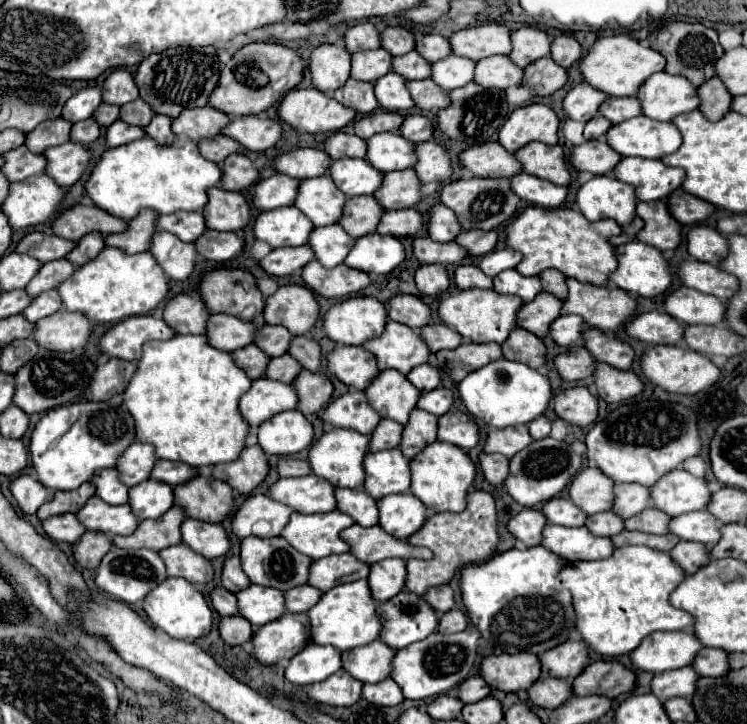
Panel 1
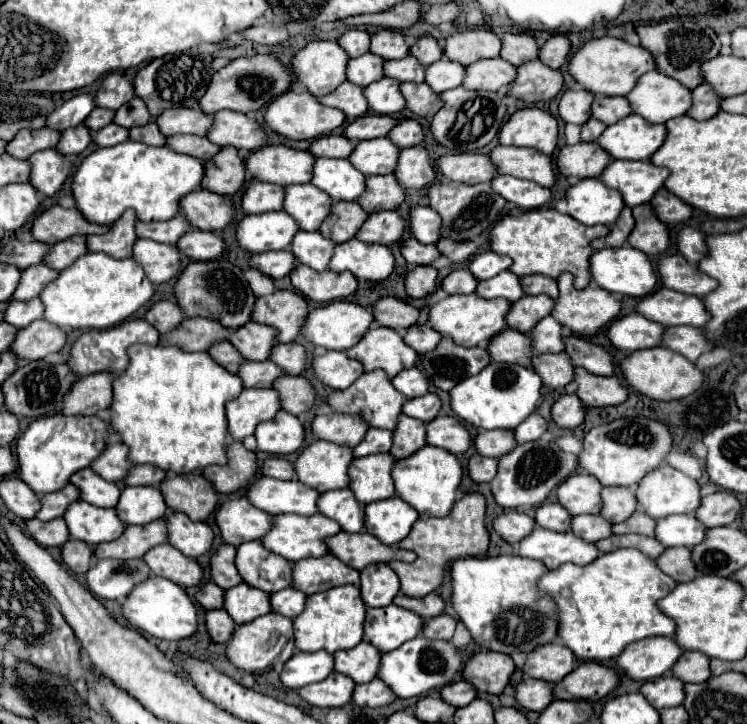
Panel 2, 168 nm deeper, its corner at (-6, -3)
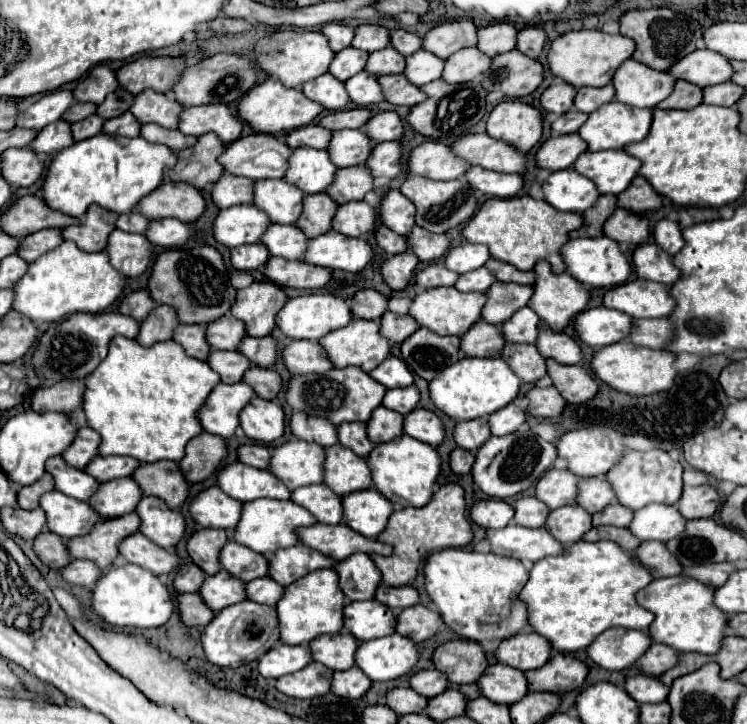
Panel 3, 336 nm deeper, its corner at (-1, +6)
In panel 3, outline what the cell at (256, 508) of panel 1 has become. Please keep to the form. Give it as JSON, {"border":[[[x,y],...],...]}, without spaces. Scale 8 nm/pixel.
{"border":[[[208,487],[200,491],[190,501],[190,517],[194,523],[202,527],[214,529],[232,529],[240,519],[242,503],[230,499],[226,493],[218,491],[216,487]]]}

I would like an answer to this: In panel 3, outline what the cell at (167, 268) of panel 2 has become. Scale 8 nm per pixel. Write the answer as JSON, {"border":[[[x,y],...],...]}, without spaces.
{"border":[[[118,229],[110,233],[104,251],[108,253],[110,265],[126,277],[142,275],[154,259],[152,245],[144,235],[130,235]]]}

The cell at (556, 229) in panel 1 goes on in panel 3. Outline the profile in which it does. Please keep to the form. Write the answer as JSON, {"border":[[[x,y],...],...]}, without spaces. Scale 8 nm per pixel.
{"border":[[[518,195],[510,199],[488,199],[466,223],[462,237],[468,243],[484,243],[494,259],[510,263],[522,271],[530,271],[538,259],[546,259],[554,273],[564,273],[560,247],[568,241],[568,233],[582,227],[582,215],[554,211],[546,201]]]}

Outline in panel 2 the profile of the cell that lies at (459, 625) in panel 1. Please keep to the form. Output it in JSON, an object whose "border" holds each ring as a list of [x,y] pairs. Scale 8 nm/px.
{"border":[[[441,614],[441,616],[427,620],[425,626],[423,626],[423,632],[425,632],[425,636],[431,636],[433,640],[443,640],[443,638],[451,640],[455,626],[457,626],[457,620],[453,616]]]}

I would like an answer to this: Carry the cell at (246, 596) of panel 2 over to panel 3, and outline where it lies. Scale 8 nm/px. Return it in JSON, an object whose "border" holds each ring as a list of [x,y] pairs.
{"border":[[[222,569],[216,575],[208,575],[204,579],[198,595],[212,611],[220,611],[230,603],[240,603],[246,599],[244,583],[240,579],[234,579],[232,575],[226,575],[226,571]]]}

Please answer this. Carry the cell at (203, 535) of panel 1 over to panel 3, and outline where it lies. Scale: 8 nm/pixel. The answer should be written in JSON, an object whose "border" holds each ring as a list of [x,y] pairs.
{"border":[[[142,497],[136,505],[140,517],[140,533],[156,545],[170,549],[174,547],[186,529],[186,521],[178,511],[172,511],[158,497]]]}

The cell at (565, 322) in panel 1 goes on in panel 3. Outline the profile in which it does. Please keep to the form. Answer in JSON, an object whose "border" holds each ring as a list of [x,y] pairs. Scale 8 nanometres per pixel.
{"border":[[[528,307],[516,311],[508,321],[500,323],[500,331],[506,343],[534,343],[538,337],[538,315]]]}

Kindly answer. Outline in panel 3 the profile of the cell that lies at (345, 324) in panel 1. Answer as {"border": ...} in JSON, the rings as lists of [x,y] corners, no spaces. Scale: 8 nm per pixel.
{"border":[[[310,293],[310,295],[300,295],[294,299],[288,299],[284,307],[276,313],[276,327],[290,339],[308,339],[308,341],[318,341],[322,335],[346,327],[350,323],[352,315],[344,299],[338,299],[334,295],[322,295],[322,293]]]}

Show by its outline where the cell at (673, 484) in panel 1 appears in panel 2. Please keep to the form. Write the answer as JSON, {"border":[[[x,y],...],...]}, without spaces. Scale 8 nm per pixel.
{"border":[[[671,466],[657,468],[657,472],[645,476],[635,494],[641,508],[655,520],[671,514],[695,514],[701,504],[697,480]]]}

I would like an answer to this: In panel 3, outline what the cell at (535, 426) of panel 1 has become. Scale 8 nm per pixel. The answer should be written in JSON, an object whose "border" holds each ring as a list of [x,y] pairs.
{"border":[[[508,403],[508,405],[502,407],[500,411],[494,411],[492,415],[488,415],[490,431],[492,431],[492,435],[496,435],[496,437],[514,433],[524,421],[526,421],[526,411],[522,411],[522,409],[516,407],[514,403]]]}

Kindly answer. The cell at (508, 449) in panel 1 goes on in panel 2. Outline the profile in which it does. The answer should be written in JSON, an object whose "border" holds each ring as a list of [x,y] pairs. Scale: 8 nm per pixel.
{"border":[[[495,430],[495,432],[479,432],[475,438],[475,448],[481,456],[501,458],[513,452],[517,446],[513,430]]]}

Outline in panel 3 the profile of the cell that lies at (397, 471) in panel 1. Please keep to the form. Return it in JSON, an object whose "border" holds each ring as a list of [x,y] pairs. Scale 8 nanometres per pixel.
{"border":[[[340,445],[326,447],[322,471],[324,471],[324,485],[330,487],[340,497],[368,489],[372,485],[366,459],[354,455],[350,449]]]}

